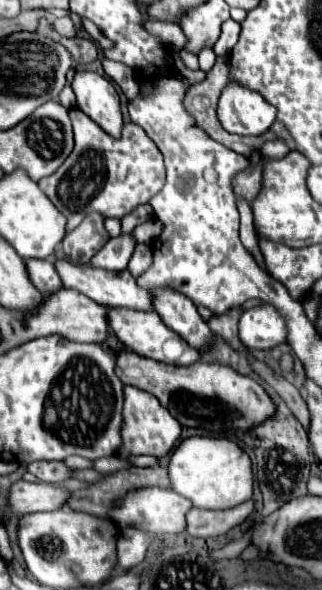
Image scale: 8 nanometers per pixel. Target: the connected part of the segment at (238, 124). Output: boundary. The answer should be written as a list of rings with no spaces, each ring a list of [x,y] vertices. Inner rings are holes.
[[[227,83],[219,95],[217,115],[225,131],[261,135],[273,125],[277,111],[257,91],[239,87],[239,83]]]

